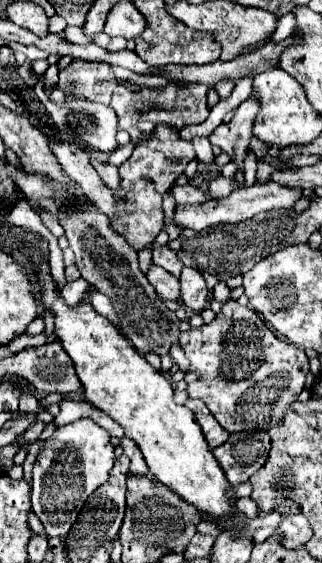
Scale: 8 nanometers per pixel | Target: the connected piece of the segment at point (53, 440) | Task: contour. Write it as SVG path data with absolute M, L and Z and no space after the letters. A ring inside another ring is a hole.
M79 418L69 426L57 428L55 434L43 442L33 462L31 508L43 522L47 536L67 536L85 500L107 482L109 470L115 462L113 450L109 434L91 418Z

